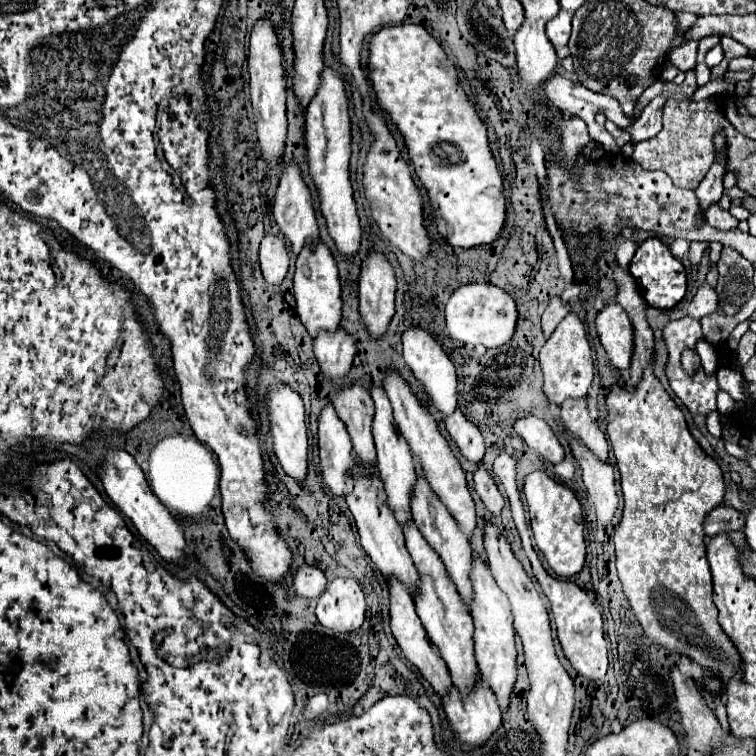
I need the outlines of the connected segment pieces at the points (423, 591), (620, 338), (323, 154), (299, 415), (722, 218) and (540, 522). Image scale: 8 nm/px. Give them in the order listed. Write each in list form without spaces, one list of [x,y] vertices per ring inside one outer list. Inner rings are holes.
[[[407,522],[403,526],[403,534],[405,534],[405,546],[407,552],[413,560],[413,566],[419,574],[419,580],[415,584],[415,588],[419,590],[415,594],[415,608],[417,614],[429,634],[429,638],[437,644],[443,660],[449,666],[453,684],[461,690],[461,692],[471,692],[471,686],[477,680],[477,664],[475,664],[475,648],[471,642],[473,636],[473,624],[471,624],[471,616],[467,612],[467,606],[463,602],[463,598],[459,596],[459,592],[455,590],[455,584],[451,582],[443,560],[439,558],[439,554],[435,554],[435,550],[427,544],[427,540],[421,536],[419,528],[415,526],[415,522]]]
[[[611,304],[597,314],[595,328],[611,364],[619,370],[629,370],[633,356],[633,324],[627,312],[619,304]]]
[[[325,66],[321,72],[321,84],[315,92],[313,100],[307,106],[307,150],[309,150],[309,170],[311,178],[319,190],[321,198],[321,212],[327,220],[327,228],[331,238],[335,240],[337,248],[353,256],[359,250],[361,240],[361,226],[359,216],[353,200],[353,190],[349,182],[349,158],[351,158],[351,120],[347,112],[347,94],[341,76]]]
[[[275,384],[267,394],[267,406],[271,414],[271,434],[275,444],[275,454],[283,466],[283,470],[295,478],[301,486],[305,486],[307,478],[307,428],[305,428],[305,408],[297,392],[293,392],[285,384]]]
[[[711,204],[705,212],[707,216],[707,222],[719,230],[731,230],[731,228],[737,228],[737,220],[729,214],[729,210],[723,210],[719,204]]]
[[[533,472],[525,478],[523,492],[529,506],[535,544],[543,552],[551,570],[561,578],[571,578],[579,574],[585,564],[585,538],[583,538],[581,504],[573,494],[573,490],[555,482],[545,472]]]

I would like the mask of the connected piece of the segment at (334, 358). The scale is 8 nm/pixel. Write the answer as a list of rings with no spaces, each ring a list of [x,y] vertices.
[[[341,326],[335,332],[319,332],[313,340],[313,352],[321,366],[325,378],[335,380],[347,376],[353,356],[355,356],[355,340]]]

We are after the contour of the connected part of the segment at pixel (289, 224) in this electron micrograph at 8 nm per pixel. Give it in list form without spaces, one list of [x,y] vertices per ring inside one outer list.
[[[283,164],[281,178],[279,178],[279,188],[275,194],[275,204],[273,204],[273,216],[277,220],[277,226],[285,238],[291,242],[291,250],[295,254],[301,252],[305,238],[319,238],[319,226],[315,218],[315,208],[313,208],[313,198],[311,190],[305,184],[301,170],[295,164]]]

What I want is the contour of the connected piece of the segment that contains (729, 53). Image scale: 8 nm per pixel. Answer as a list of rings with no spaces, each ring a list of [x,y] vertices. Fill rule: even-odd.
[[[727,36],[721,37],[720,44],[725,52],[725,58],[732,59],[735,57],[748,55],[749,53],[749,50],[743,46],[743,44],[740,44]]]

